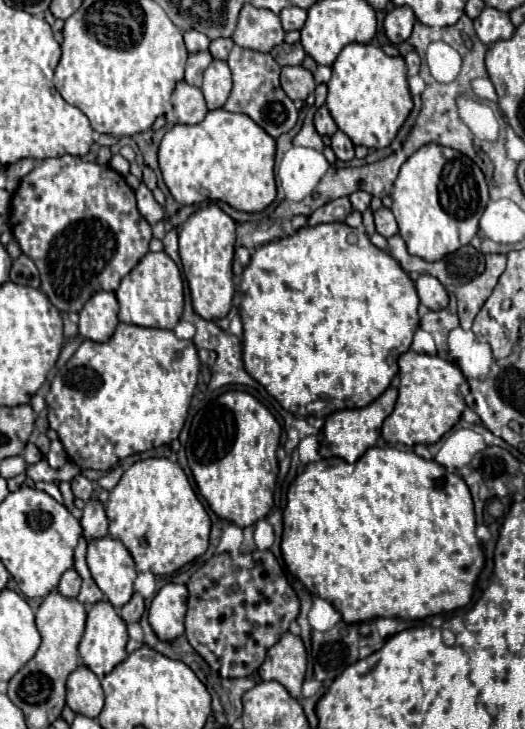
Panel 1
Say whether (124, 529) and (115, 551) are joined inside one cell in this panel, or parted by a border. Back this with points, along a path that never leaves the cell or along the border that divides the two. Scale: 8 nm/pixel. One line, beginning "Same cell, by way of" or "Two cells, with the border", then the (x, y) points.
Two cells, with the border (108, 535), (115, 538), (115, 540), (120, 540), (125, 545), (125, 548), (135, 561), (135, 568), (138, 573)

